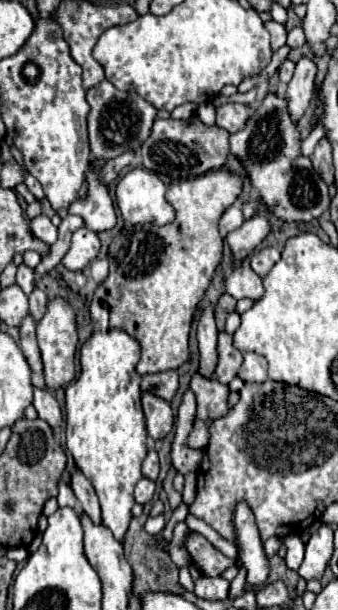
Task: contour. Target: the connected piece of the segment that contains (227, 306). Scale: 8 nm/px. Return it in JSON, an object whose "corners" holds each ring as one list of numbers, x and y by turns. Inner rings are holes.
{"corners":[[222,294,222,298,220,298,218,304,214,306,214,318,216,318,218,330,224,330,226,316,228,316,230,312,234,312,234,308,236,308,236,300,234,300,230,294]]}

